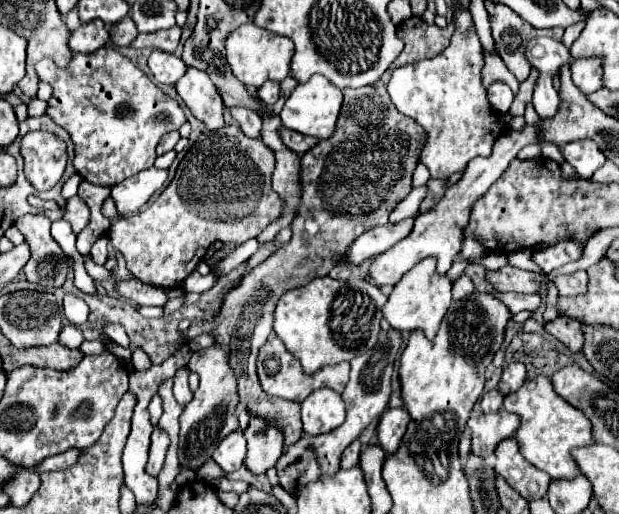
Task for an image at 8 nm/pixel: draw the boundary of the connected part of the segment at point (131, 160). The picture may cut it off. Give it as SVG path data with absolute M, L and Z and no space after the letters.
M100 48L94 54L74 54L68 68L58 68L50 58L42 58L36 64L36 74L42 82L52 86L52 98L48 100L46 114L62 126L74 142L74 168L76 172L98 186L114 186L122 180L138 174L142 168L150 168L156 158L156 144L172 130L178 130L184 122L184 110L180 104L160 92L160 88L126 56L112 48Z

